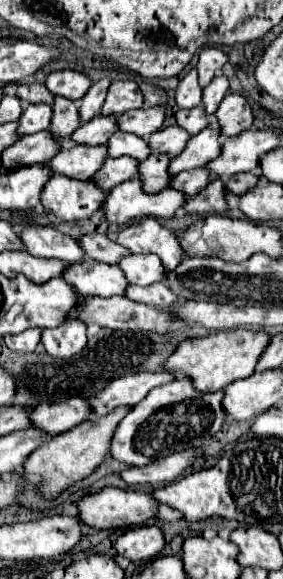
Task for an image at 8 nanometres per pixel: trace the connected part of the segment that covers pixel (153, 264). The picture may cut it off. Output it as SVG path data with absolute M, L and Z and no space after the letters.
M127 254L121 258L119 268L123 270L129 284L137 286L149 286L153 282L165 280L165 268L161 260L153 254Z

